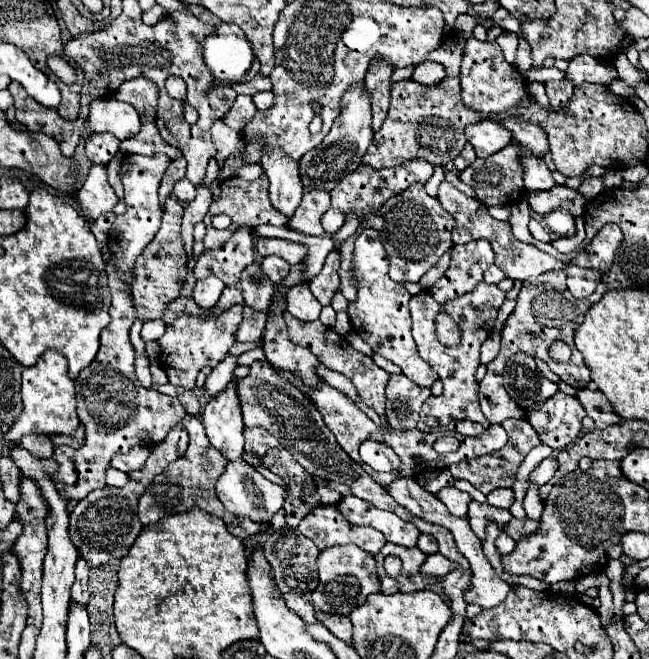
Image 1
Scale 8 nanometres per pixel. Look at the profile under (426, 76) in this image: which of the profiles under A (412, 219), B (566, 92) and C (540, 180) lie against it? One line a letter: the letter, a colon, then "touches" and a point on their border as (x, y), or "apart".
A: apart
B: apart
C: apart

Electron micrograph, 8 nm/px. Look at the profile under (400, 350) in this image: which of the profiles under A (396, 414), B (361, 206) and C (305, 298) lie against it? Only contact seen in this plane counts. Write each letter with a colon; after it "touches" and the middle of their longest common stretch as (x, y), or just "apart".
A: touches (415, 381)
B: apart
C: apart

